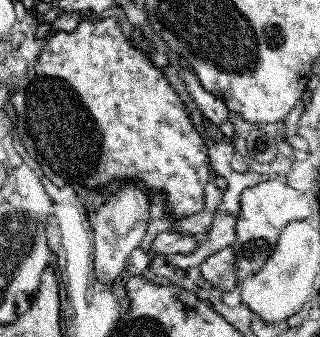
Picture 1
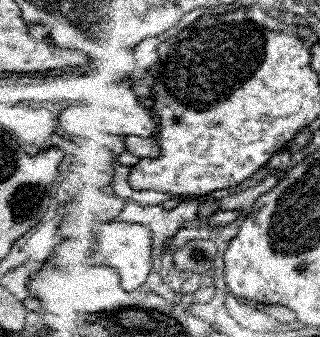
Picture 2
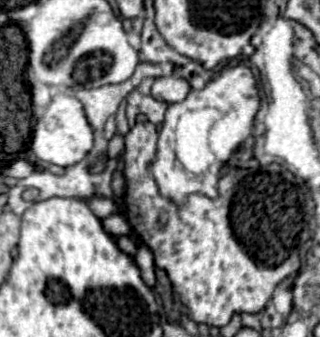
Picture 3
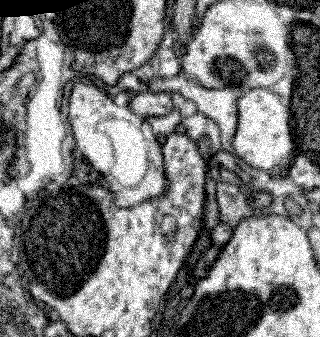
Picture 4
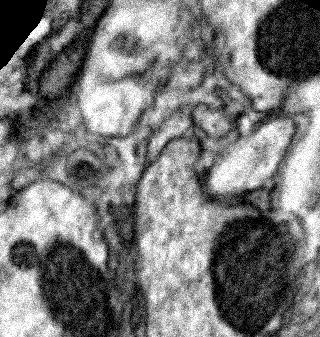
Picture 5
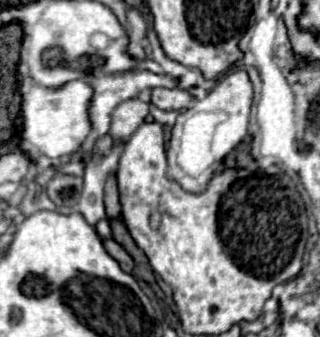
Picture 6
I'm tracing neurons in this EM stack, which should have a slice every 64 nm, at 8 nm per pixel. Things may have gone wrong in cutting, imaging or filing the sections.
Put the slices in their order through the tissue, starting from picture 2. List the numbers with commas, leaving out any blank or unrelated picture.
2, 1, 5, 6, 4, 3

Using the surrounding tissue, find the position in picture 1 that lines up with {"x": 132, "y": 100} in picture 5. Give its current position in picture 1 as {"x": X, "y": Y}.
{"x": 258, "y": 222}

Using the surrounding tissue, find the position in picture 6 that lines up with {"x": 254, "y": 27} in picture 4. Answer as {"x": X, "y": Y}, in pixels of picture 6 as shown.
{"x": 63, "y": 23}

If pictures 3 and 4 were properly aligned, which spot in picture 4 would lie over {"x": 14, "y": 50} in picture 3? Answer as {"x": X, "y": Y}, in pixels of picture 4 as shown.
{"x": 301, "y": 47}

